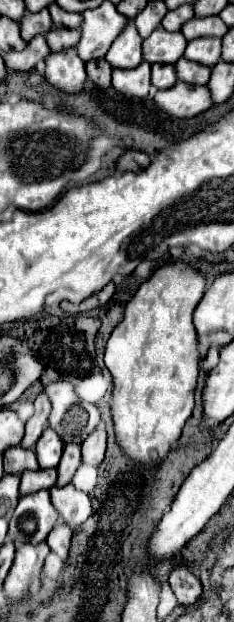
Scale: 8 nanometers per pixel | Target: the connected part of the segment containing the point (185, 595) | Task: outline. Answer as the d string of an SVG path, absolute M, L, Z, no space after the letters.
M180 563L176 565L172 571L170 571L170 577L168 577L168 583L178 599L178 605L192 605L196 603L196 599L200 597L202 593L202 585L200 585L200 579L192 573L190 565L188 563Z

